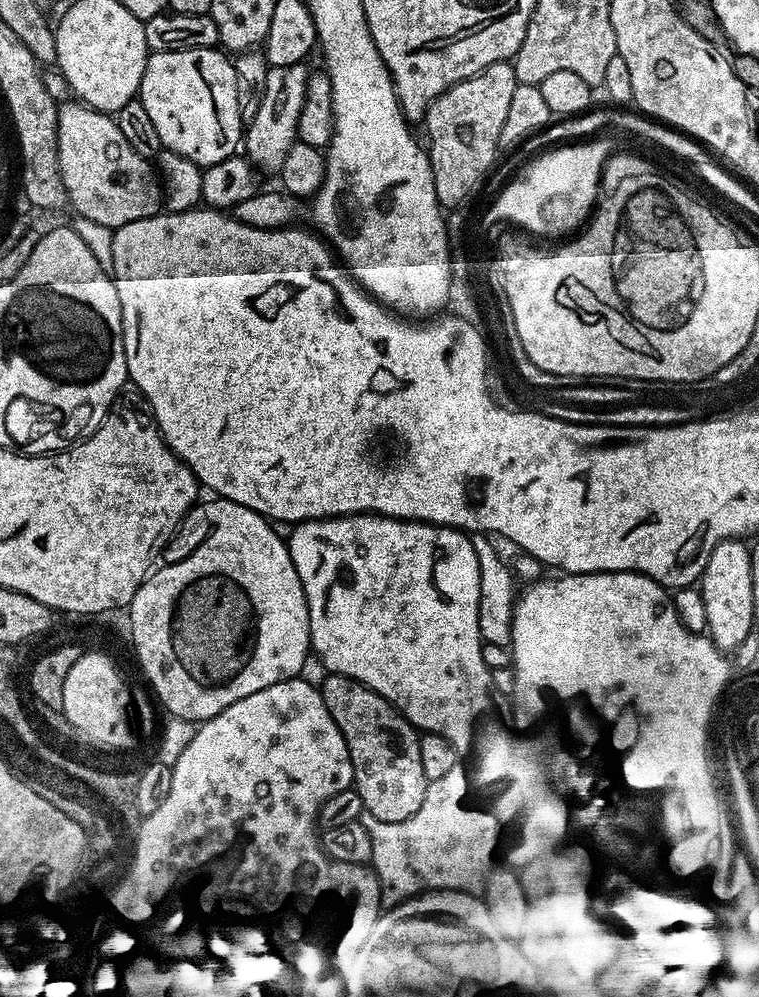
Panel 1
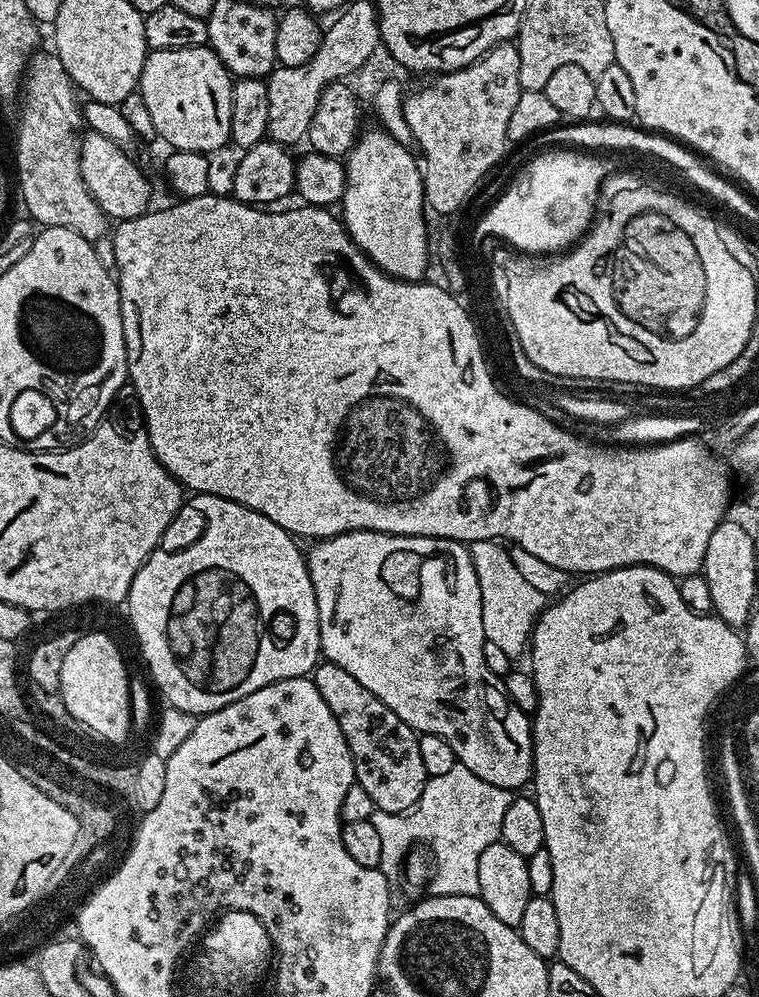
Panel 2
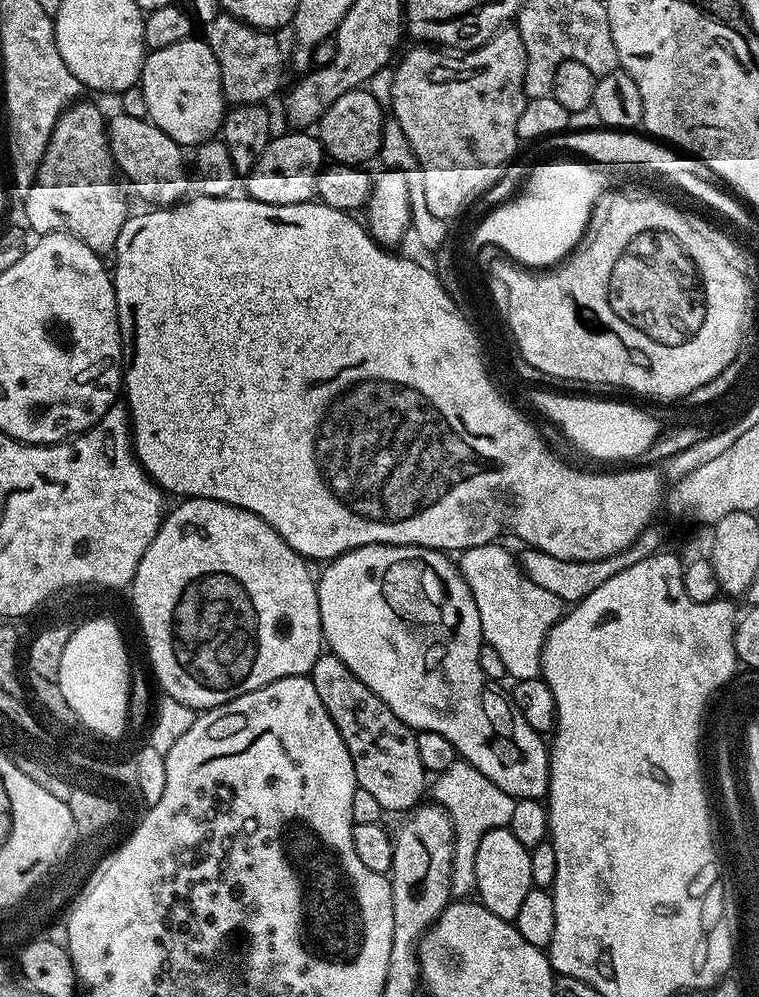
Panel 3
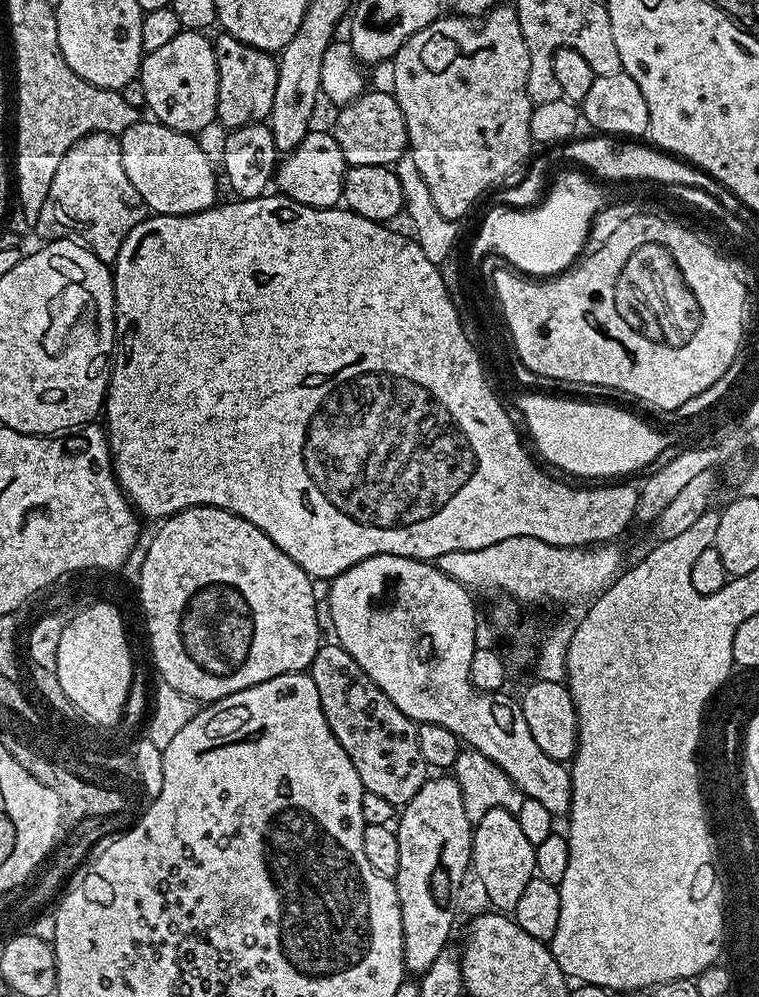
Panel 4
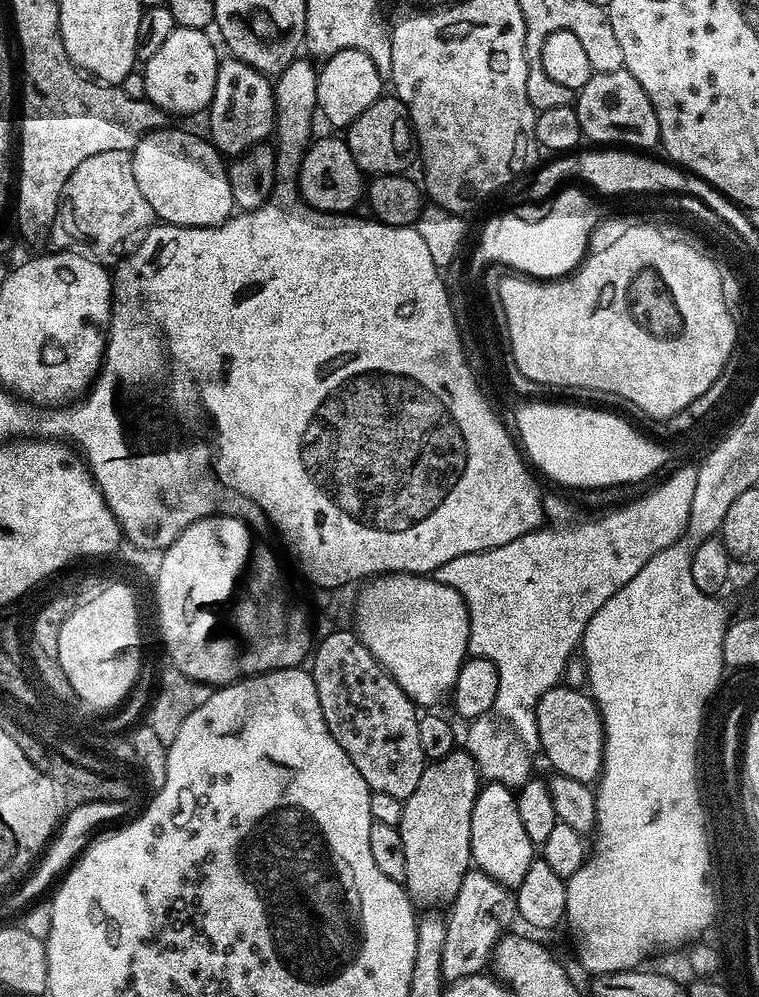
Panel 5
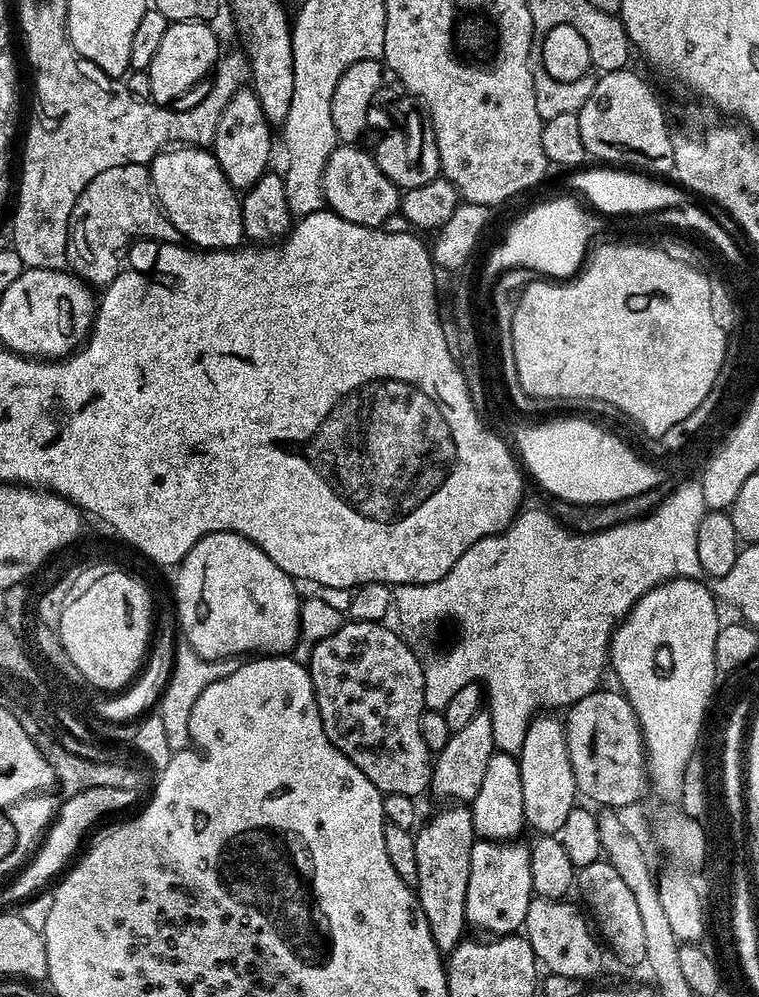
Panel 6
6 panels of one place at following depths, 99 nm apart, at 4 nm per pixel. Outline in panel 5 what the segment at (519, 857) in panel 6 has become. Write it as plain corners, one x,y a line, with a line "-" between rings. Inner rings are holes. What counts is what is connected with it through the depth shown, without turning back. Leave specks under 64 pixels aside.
470,870
462,878
462,886
458,886
458,894
447,909
446,919
446,946
442,950
445,981
478,976
489,967
500,937
511,929
508,927
512,923
517,923
516,898
494,878
479,870

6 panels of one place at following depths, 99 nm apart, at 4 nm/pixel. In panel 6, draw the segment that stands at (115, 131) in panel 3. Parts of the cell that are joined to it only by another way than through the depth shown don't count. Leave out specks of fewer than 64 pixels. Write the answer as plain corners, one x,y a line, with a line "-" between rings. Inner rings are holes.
195,145
168,148
152,160
148,169
157,203
181,237
189,238
191,245
205,251
227,251
243,243
239,193
229,185
209,149

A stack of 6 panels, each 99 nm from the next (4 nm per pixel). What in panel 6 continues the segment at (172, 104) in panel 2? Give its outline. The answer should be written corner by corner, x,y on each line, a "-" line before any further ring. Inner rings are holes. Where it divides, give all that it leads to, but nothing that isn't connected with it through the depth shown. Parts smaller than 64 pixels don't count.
199,20
169,23
166,34
158,45
158,54
154,54
154,62
150,62
147,71
150,78
151,103
161,106
171,105
176,102
172,100
186,95
195,84
203,85
209,79
217,60
222,55
222,47
220,48
215,34
208,28
211,27

